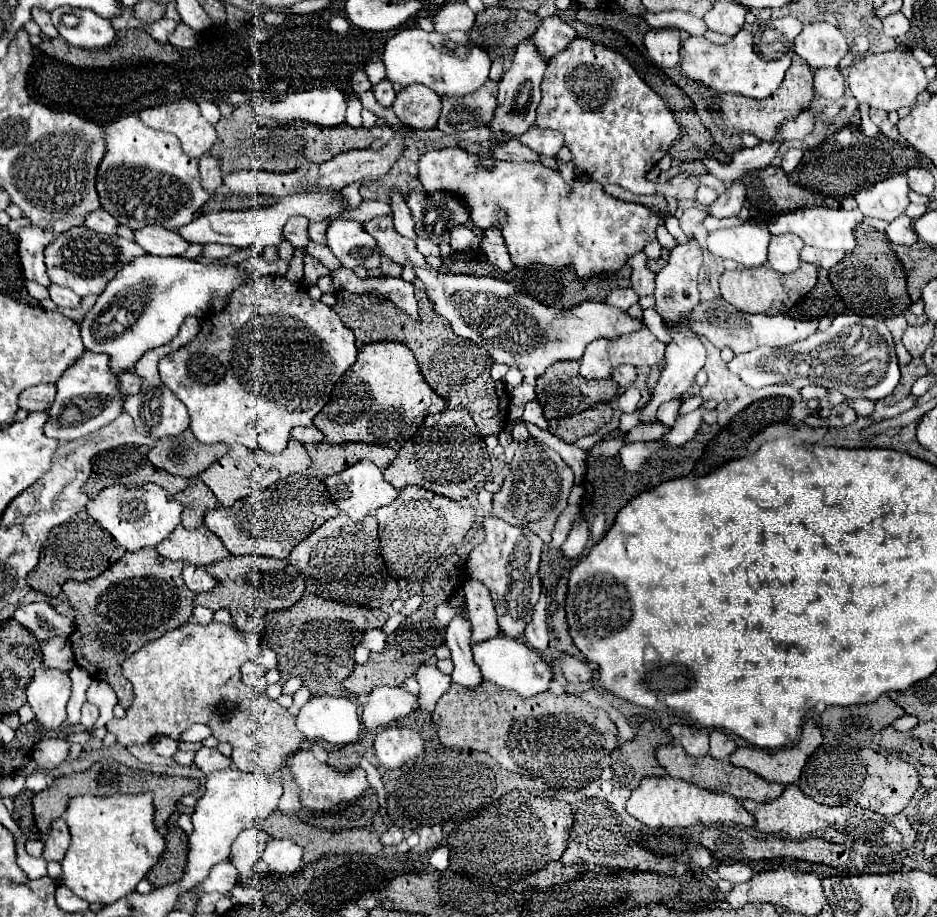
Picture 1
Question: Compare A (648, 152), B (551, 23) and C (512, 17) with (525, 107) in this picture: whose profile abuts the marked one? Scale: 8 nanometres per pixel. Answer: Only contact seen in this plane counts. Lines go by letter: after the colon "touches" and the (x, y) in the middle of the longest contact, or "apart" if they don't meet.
A: touches (540, 93)
B: touches (537, 50)
C: touches (521, 42)

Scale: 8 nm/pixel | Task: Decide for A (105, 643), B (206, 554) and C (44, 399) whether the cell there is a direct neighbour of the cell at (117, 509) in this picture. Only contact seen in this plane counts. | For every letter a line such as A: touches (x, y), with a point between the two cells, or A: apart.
A: touches (141, 548)
B: touches (168, 535)
C: apart

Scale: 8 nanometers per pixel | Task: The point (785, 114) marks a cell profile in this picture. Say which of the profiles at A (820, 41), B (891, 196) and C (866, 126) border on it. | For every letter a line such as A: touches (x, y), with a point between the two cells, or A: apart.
A: touches (804, 61)
B: apart
C: apart

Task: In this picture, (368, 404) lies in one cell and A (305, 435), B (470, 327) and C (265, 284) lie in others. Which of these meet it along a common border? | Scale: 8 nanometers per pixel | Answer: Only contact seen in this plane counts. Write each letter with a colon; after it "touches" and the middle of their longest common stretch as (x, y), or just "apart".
A: touches (320, 430)
B: apart
C: touches (334, 385)

